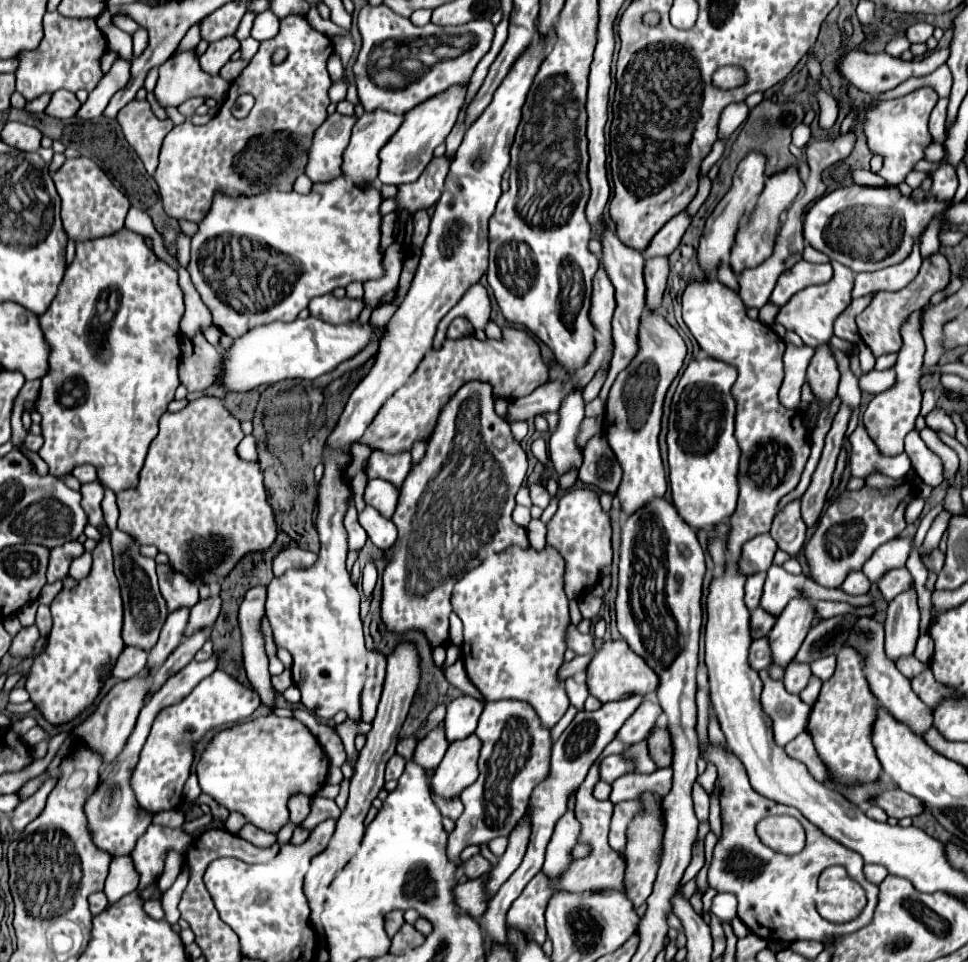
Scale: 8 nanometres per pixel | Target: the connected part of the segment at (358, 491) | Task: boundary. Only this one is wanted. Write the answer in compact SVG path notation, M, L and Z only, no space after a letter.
M359 467L359 471L356 471L356 476L353 476L351 480L352 489L354 491L354 501L356 504L356 509L358 513L362 512L362 509L365 507L365 503L363 501L363 494L365 491L365 487L368 481L364 475L364 467Z

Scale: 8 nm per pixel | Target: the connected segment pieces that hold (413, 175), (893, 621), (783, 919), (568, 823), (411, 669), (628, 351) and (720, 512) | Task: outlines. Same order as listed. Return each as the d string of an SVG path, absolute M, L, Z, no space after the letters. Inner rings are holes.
M452 87L444 93L440 93L438 97L430 97L428 101L424 101L422 105L414 107L410 113L404 115L404 121L398 127L398 133L394 133L394 137L382 147L382 153L380 153L378 179L384 185L398 187L404 183L412 183L422 175L422 171L434 157L434 149L440 143L444 143L446 135L450 133L452 125L456 123L458 111L464 103L464 95L466 95L466 87Z
M912 585L906 593L888 601L886 617L886 655L896 661L902 655L912 655L918 641L920 609L916 603L916 587Z
M698 741L698 751L700 751L700 759L716 765L718 783L720 783L722 835L712 851L712 861L708 867L708 883L718 893L734 893L738 897L738 917L742 919L742 923L758 937L764 937L770 941L790 941L790 943L800 941L800 939L824 941L836 935L854 933L862 929L864 925L868 925L872 921L874 907L878 901L878 885L872 885L870 881L864 879L862 857L858 857L858 853L846 849L844 845L838 845L838 841L826 837L820 829L814 829L814 825L810 825L810 821L806 821L806 817L802 817L798 809L788 807L788 805L778 805L776 801L762 797L758 791L754 791L748 781L748 773L742 761L728 747L714 745L710 741L706 743ZM768 815L792 815L802 823L802 827L806 829L806 847L802 853L782 855L762 845L762 841L756 835L756 825L760 819ZM830 865L846 867L846 871L854 875L852 879L858 881L868 895L868 903L864 911L854 921L848 921L842 925L834 925L822 919L820 913L816 911L814 893L816 893L818 875L822 873L822 869Z
M566 811L560 817L560 821L556 823L554 835L546 849L546 861L544 861L542 871L548 877L556 877L556 875L560 875L562 867L568 867L568 863L572 861L570 851L576 845L578 833L580 833L580 823L576 821L574 811Z
M402 643L396 647L396 651L388 657L388 669L386 669L386 683L384 683L384 691L382 691L382 699L378 705L378 715L372 723L370 733L366 735L366 745L358 755L358 761L354 765L354 775L352 775L352 783L350 783L350 797L348 803L342 811L342 815L336 821L336 833L330 841L330 845L312 859L310 871L304 877L304 893L310 905L310 921L314 923L314 927L324 935L324 927L322 927L322 911L324 911L324 901L326 901L326 893L330 883L334 881L334 875L338 871L342 871L346 867L348 861L354 859L362 835L364 835L364 817L368 813L368 809L372 807L372 801L376 799L378 791L384 787L384 767L386 761L394 755L396 751L396 741L398 741L398 733L400 727L408 715L410 703L414 699L416 687L418 687L418 679L420 679L420 659L418 653L414 649L412 643Z
M606 225L606 231L602 235L602 261L604 261L606 273L608 273L610 281L612 281L614 289L616 289L616 311L614 311L614 317L612 317L614 355L612 355L612 361L610 361L608 379L606 379L606 383L604 383L604 387L602 387L600 395L598 395L606 403L610 387L616 381L618 373L622 369L626 369L626 365L630 365L630 361L638 353L638 325L640 325L640 315L642 315L642 311L646 307L646 301L644 301L646 287L644 287L644 277L642 277L642 271L644 271L644 257L642 257L642 253L622 245L620 239L616 237L616 233L612 231L612 227L608 227L608 225Z
M712 357L706 359L692 359L674 391L672 405L670 405L670 417L668 417L668 469L670 469L670 489L672 489L672 501L678 509L680 517L694 529L712 527L724 519L728 519L736 509L738 499L738 459L740 449L734 437L734 411L736 401L730 395L730 387L736 381L736 369L730 365L724 365L722 361L716 361Z

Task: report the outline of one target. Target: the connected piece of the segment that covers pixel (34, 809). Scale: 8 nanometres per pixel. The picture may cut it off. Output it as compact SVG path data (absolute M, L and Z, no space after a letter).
M58 775L50 777L46 783L42 783L42 789L38 789L38 793L34 793L32 797L26 797L26 801L22 801L14 813L12 813L12 825L16 831L22 831L30 821L34 821L46 803L46 797L50 795L50 791L54 789L54 785L58 783Z

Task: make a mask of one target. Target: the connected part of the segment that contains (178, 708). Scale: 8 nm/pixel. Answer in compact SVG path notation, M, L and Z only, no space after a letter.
M216 669L212 675L202 679L186 699L176 705L160 709L156 715L150 735L138 757L138 765L132 769L130 787L134 789L138 807L148 813L178 809L184 801L182 789L190 775L194 745L210 731L228 723L240 723L260 707L260 697L254 689L242 685L232 675Z

